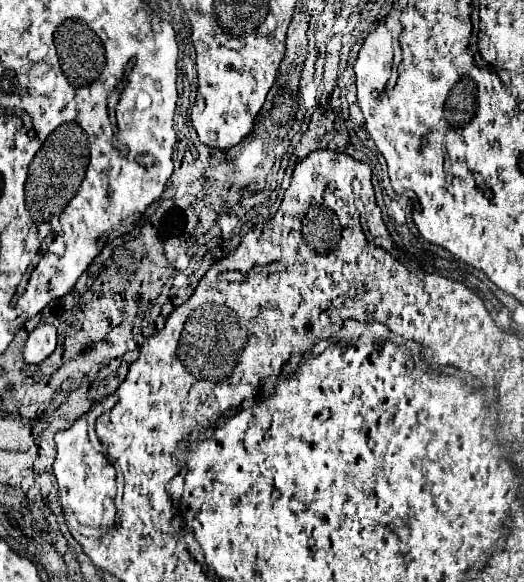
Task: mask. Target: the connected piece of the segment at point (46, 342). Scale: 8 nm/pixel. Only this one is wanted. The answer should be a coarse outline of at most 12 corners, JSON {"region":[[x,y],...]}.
{"region":[[56,327],[30,331],[22,357],[42,363],[56,347]]}

